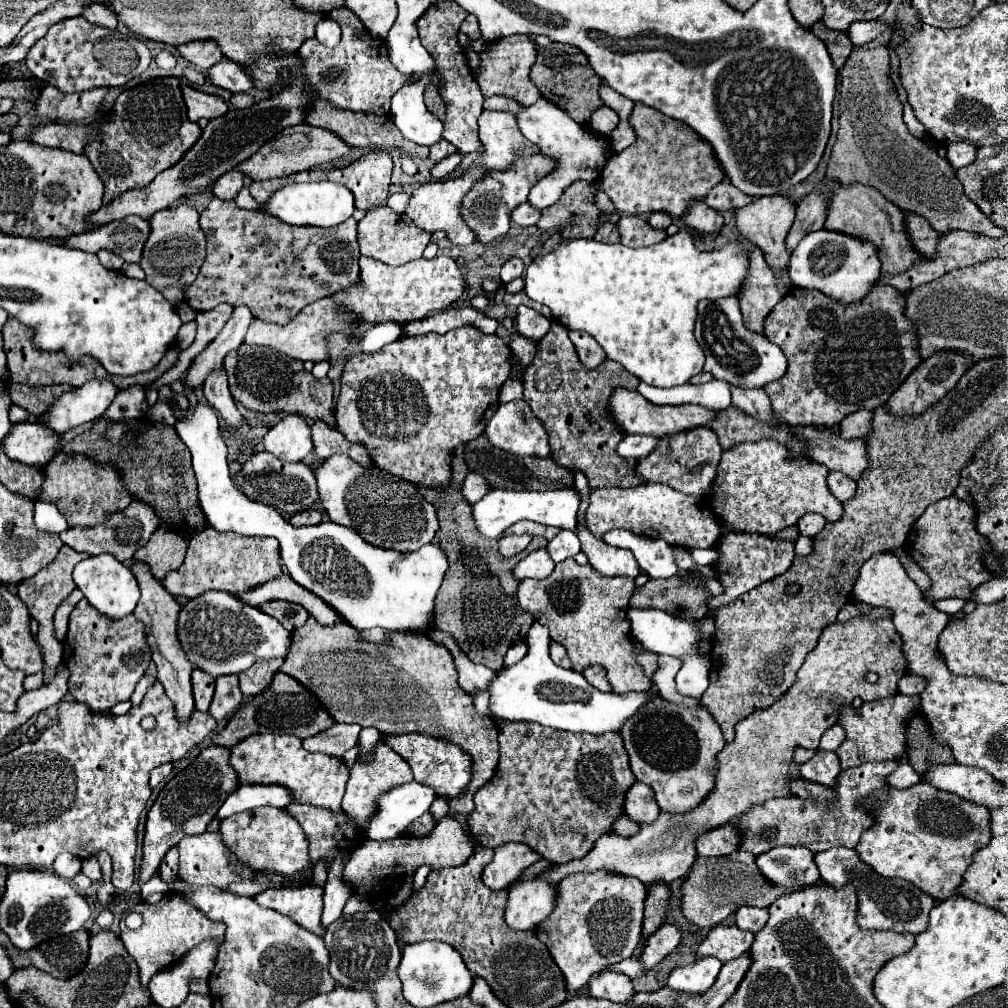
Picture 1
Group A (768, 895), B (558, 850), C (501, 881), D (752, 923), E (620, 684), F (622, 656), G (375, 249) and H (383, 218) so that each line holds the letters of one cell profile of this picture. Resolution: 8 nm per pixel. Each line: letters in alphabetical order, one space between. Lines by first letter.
A
B
C
D
E F
G H

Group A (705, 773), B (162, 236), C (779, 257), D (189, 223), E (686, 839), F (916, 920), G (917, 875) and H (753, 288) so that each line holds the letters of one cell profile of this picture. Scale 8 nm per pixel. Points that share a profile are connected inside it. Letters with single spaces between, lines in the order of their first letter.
A
B D
C
E
F
G
H

